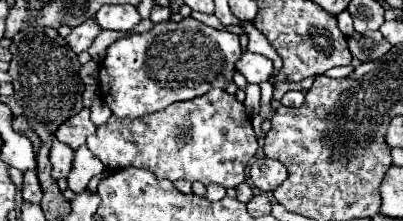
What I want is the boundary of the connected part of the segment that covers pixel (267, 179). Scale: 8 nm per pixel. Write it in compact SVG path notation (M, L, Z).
M260 158L250 166L250 178L256 188L272 192L274 188L278 188L278 184L282 184L288 178L288 172L278 160Z

